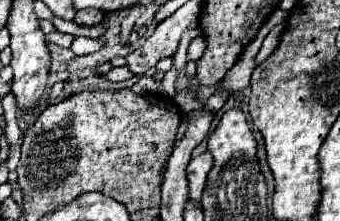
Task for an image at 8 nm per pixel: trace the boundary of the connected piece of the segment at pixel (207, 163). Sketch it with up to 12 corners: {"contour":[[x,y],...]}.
{"contour":[[210,153],[194,157],[186,169],[190,201],[200,205],[206,175],[214,165]]}

